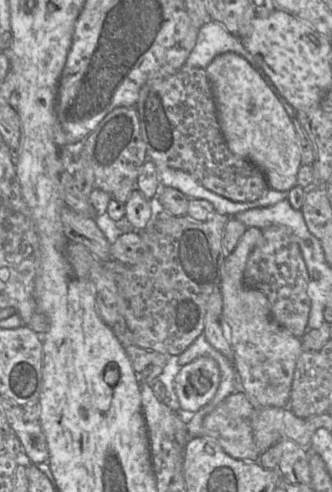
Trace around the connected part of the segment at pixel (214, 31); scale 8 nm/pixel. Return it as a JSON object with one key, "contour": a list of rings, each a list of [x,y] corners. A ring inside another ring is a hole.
{"contour":[[[213,20],[208,21],[199,29],[196,44],[188,56],[185,66],[206,69],[216,56],[226,52],[234,52],[248,61],[282,103],[291,120],[298,120],[296,118],[297,111],[280,94],[270,77],[245,49],[240,39],[229,33],[221,24]]]}

